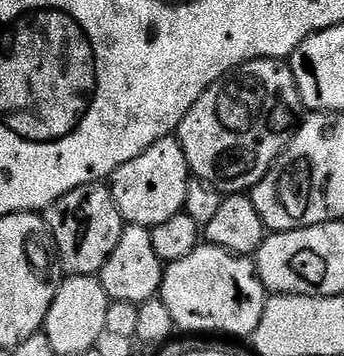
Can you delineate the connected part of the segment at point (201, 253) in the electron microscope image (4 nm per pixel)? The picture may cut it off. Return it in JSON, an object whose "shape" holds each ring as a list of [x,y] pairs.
{"shape":[[[202,245],[183,257],[183,261],[175,261],[165,267],[165,275],[161,279],[161,294],[159,298],[173,318],[174,328],[185,333],[205,333],[201,331],[214,331],[217,335],[238,335],[248,340],[259,329],[259,321],[265,312],[267,292],[257,275],[257,264],[252,258],[244,255],[233,255],[218,247]]]}

